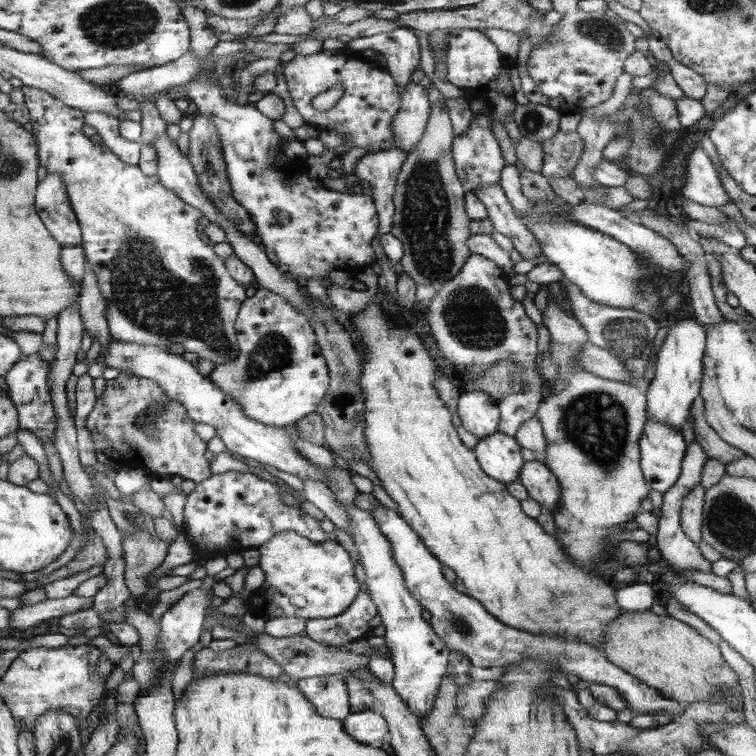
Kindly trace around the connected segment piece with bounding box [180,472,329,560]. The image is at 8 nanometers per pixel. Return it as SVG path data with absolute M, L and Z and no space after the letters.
M226 472L224 474L214 474L206 481L196 483L192 493L187 494L185 502L184 518L180 521L181 530L188 536L188 540L194 546L196 557L204 557L205 560L218 558L222 555L220 550L231 548L232 552L241 552L248 549L257 549L266 544L276 534L292 530L297 534L303 535L314 543L328 541L326 532L322 530L320 521L308 513L302 514L300 508L288 507L284 505L276 486L266 480L260 480L258 476L250 472Z

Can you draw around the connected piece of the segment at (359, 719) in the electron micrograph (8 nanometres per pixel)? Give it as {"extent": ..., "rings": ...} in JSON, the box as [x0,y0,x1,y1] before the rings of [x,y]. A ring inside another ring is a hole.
{"extent":[343,710,389,746],"rings":[[[360,710],[349,714],[343,721],[344,730],[356,739],[356,742],[375,746],[382,746],[382,738],[389,733],[386,719],[377,711]]]}

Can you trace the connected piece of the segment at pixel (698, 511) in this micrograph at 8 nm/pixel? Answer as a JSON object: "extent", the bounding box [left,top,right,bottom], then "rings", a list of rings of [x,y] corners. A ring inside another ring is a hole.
{"extent":[680,484,706,544],"rings":[[[701,484],[695,486],[686,496],[683,496],[684,500],[680,509],[682,531],[696,544],[702,541],[705,490],[706,488]]]}

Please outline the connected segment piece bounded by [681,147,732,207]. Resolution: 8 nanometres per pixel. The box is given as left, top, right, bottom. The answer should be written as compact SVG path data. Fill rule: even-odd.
M697 147L687 156L686 179L681 187L685 199L704 206L724 206L732 201L726 195L723 183L703 147Z

